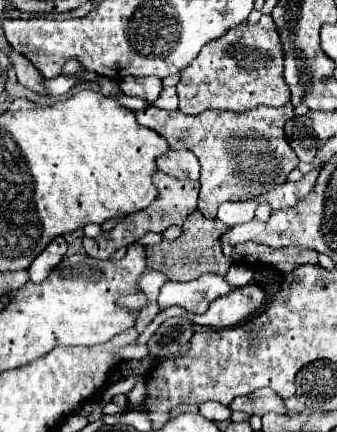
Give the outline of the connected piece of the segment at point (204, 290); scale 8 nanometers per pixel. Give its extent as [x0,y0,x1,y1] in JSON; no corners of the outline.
[159,274,235,314]

